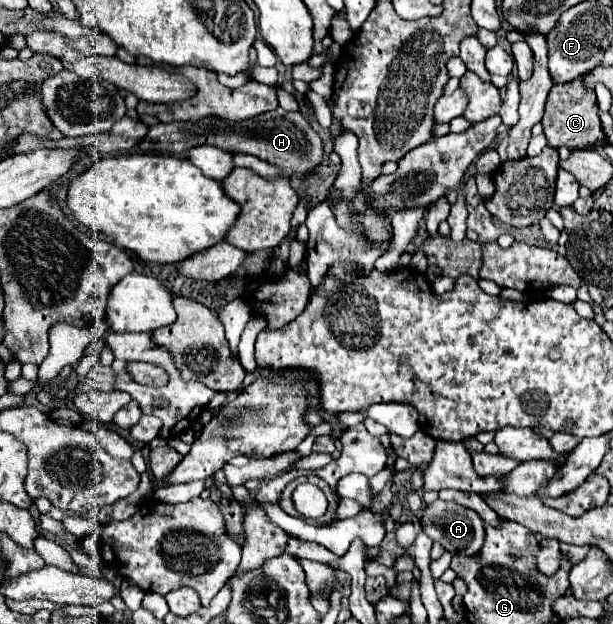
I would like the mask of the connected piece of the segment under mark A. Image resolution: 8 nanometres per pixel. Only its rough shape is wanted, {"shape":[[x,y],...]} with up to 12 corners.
{"shape":[[450,501],[422,511],[432,541],[474,555],[484,541],[476,511]]}

